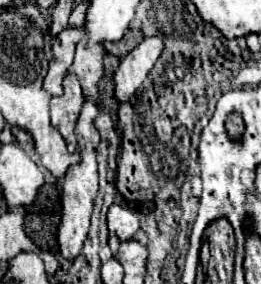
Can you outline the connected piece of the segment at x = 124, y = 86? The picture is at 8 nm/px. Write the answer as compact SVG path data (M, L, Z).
M144 37L140 45L136 45L122 61L118 71L114 73L114 95L118 101L128 101L136 89L144 83L150 69L158 61L164 51L164 41L160 37Z

